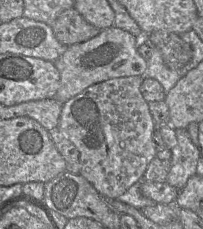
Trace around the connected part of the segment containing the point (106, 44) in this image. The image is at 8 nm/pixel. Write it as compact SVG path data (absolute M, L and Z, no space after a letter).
M115 26L101 30L94 38L69 46L54 62L60 74L60 85L54 96L65 103L86 88L113 78L142 76L147 69L147 60L137 51L137 39L129 32Z

